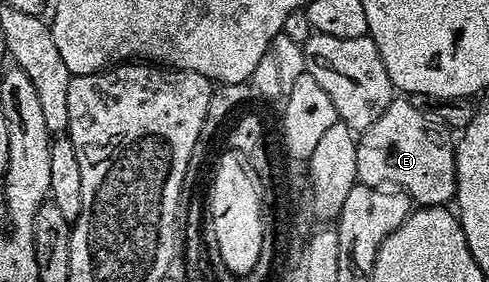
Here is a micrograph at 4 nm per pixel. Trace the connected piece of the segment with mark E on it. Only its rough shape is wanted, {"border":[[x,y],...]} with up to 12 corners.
{"border":[[410,100],[358,134],[358,182],[455,201],[455,143]]}

